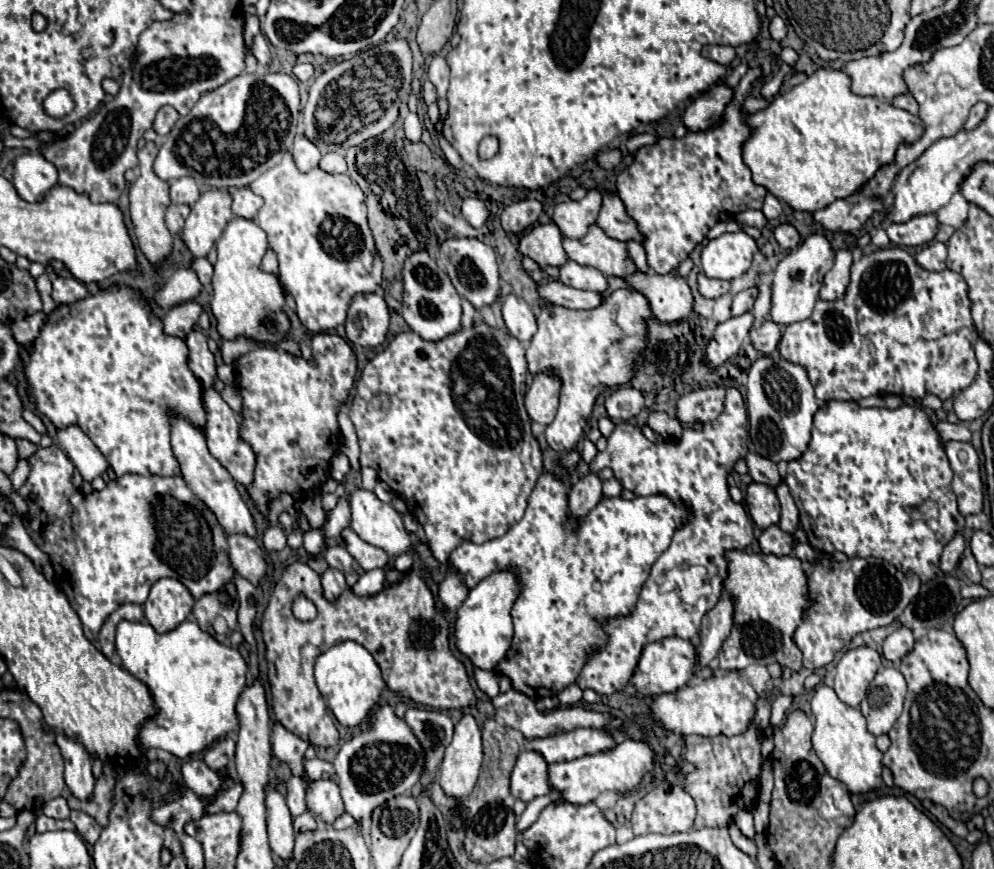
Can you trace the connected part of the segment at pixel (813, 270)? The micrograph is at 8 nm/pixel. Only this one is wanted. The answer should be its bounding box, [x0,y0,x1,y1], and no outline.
[770,234,834,326]

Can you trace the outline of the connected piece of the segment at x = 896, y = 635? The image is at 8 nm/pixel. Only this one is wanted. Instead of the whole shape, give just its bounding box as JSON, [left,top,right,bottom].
[882,626,914,662]

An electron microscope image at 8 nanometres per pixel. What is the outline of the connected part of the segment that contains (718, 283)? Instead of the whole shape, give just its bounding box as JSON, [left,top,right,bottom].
[698,274,730,298]

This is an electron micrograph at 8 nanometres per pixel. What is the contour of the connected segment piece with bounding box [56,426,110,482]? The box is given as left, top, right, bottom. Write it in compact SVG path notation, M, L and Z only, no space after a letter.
M78 426L58 430L56 442L68 454L68 458L74 462L76 470L86 482L92 482L98 476L106 476L110 468L108 460Z

